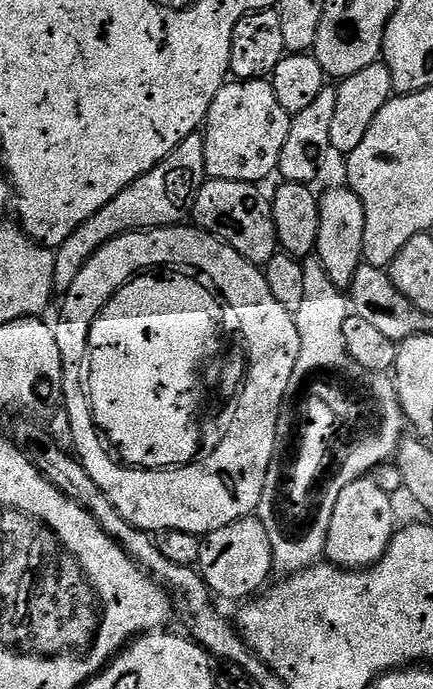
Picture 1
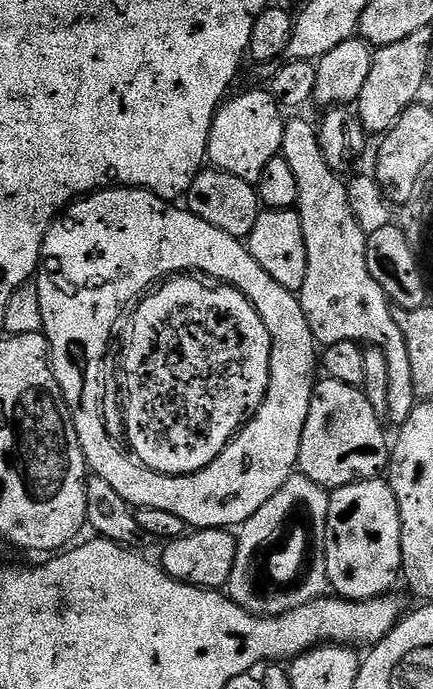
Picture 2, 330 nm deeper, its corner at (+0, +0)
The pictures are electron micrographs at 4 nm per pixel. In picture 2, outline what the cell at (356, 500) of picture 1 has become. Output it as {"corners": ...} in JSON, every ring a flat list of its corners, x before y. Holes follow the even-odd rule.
{"corners":[[387,479,359,480,331,493,324,544,333,593,345,600,372,600,393,591,392,583,402,572,402,530,398,502]]}

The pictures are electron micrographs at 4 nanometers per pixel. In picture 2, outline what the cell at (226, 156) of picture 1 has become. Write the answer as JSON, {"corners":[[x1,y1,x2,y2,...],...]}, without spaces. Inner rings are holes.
{"corners":[[271,91,244,92,241,96,234,96,225,99,224,103,216,110,216,116,212,120,210,138,208,139,206,160,215,171,234,174,234,178,242,178,247,184,255,185,262,178,266,166,270,166,270,162,275,156,281,155,280,147,284,137,286,116,280,105,276,103]]}

